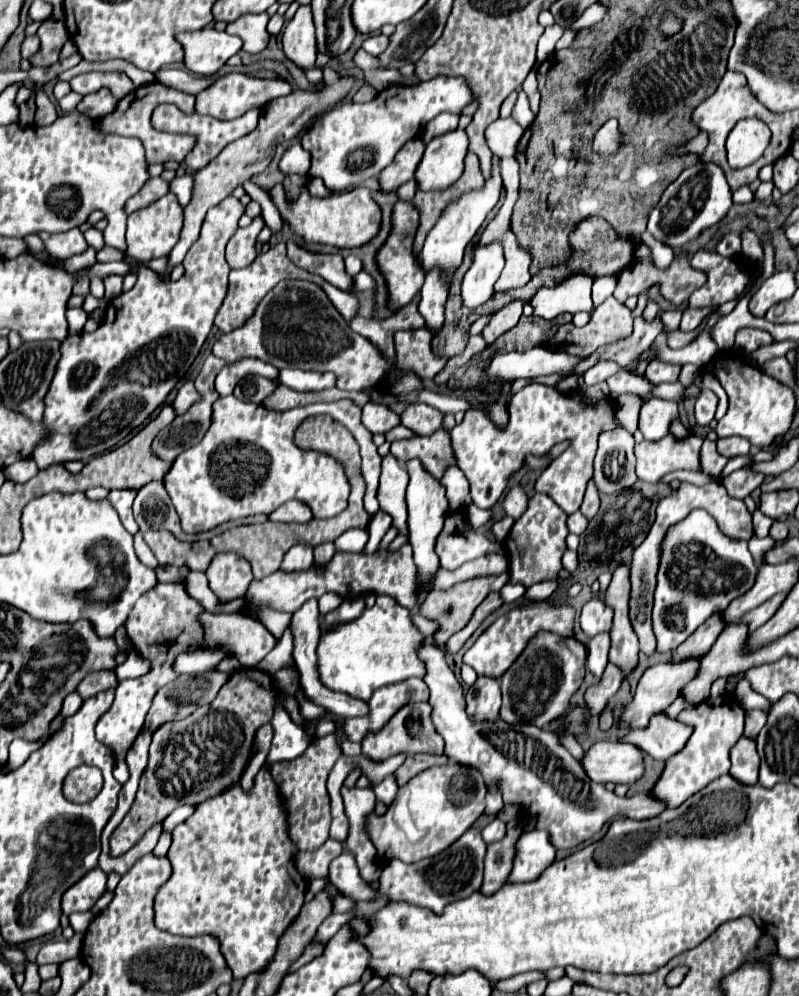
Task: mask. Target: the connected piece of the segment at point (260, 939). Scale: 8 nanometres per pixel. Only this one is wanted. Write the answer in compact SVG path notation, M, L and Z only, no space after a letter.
M281 706L273 716L271 726L271 750L263 768L257 772L251 790L245 792L241 786L235 786L219 796L207 798L197 806L191 818L187 818L173 830L173 844L167 852L173 874L155 896L155 926L177 936L215 936L235 980L247 978L253 972L267 970L277 950L279 938L297 918L307 892L307 880L295 868L297 848L289 840L287 812L283 808L285 800L269 772L269 766L277 760L297 758L307 749L310 740L305 730L299 728Z

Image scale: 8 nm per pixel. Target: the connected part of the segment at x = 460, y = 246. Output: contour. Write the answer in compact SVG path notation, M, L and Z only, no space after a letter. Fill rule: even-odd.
M493 156L493 168L491 168L491 176L485 178L485 184L483 188L477 188L477 190L471 190L471 192L465 192L465 196L459 196L455 200L451 200L447 204L447 208L441 212L441 218L437 220L437 224L431 228L431 232L427 234L425 238L425 244L423 244L423 250L419 254L421 258L421 266L425 268L425 272L429 272L431 268L439 266L443 268L445 272L445 282L451 284L451 276L453 272L461 266L461 260L463 260L463 252L465 252L465 246L471 242L471 238L475 236L475 232L479 230L479 226L485 222L487 214L493 210L493 206L497 204L499 200L499 194L501 194L501 172L499 172L499 158Z

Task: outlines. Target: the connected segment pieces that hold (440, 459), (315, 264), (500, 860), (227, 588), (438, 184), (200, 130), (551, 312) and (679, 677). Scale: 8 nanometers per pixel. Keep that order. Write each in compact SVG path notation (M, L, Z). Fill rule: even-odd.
M437 430L429 436L413 436L407 440L395 440L391 442L391 454L403 464L411 458L421 460L425 472L429 472L435 478L441 478L443 470L451 464L453 460L453 450L451 450L451 438L447 432Z
M287 240L287 256L303 270L323 276L329 284L343 292L353 292L353 276L345 272L341 254L317 254L301 248L293 240Z
M515 818L507 822L507 834L503 840L489 844L487 856L485 856L485 878L481 892L483 894L495 894L511 874L511 864L515 858L515 840L521 836L521 818Z
M235 552L217 554L205 574L209 580L209 588L219 598L219 602L229 602L245 596L253 580L251 564Z
M461 128L435 136L427 144L423 160L415 172L419 190L445 190L451 186L463 174L467 146L467 134Z
M161 104L161 106L153 112L153 126L155 126L157 130L163 130L163 132L193 134L193 136L197 136L197 146L193 148L191 156L185 158L185 164L187 164L187 168L191 168L191 170L199 170L203 164L209 164L215 156L219 156L219 152L221 152L227 144L231 144L231 142L235 142L237 138L247 136L249 132L253 132L253 130L255 130L255 124L257 124L257 118L259 118L259 112L261 112L261 110L255 108L255 110L243 114L243 116L237 118L237 120L223 122L223 120L215 120L215 118L211 118L211 116L183 114L183 112L181 112L177 106L173 106L173 104Z
M571 276L557 286L543 286L537 290L537 294L531 298L531 306L535 310L535 316L553 320L563 312L577 314L577 312L591 312L591 286L593 278L589 276Z
M687 658L683 662L665 662L665 664L655 664L647 668L639 680L633 702L627 704L621 716L621 722L631 724L631 728L645 728L649 718L657 712L663 712L681 694L683 686L697 676L697 672L699 672L699 658Z

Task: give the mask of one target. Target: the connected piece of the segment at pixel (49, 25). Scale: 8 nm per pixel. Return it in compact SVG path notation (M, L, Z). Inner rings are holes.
M45 20L37 30L37 36L41 38L41 48L35 56L29 58L31 66L47 66L57 62L63 44L69 40L65 24L59 20Z

